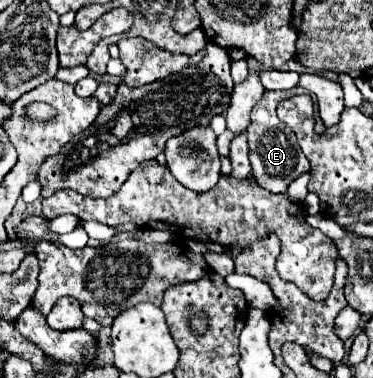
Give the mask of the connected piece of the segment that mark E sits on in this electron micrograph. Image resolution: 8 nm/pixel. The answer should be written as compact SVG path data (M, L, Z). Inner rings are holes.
M290 89L290 91L272 91L266 93L258 105L252 111L252 125L248 127L246 135L248 135L248 147L250 147L250 163L252 163L252 173L256 183L270 191L270 193L286 193L288 185L300 177L302 173L306 173L310 169L310 163L304 159L302 149L296 143L296 135L292 129L288 129L286 125L278 123L278 115L276 115L276 105L282 99L288 99L292 95L298 93L306 93L302 89Z

